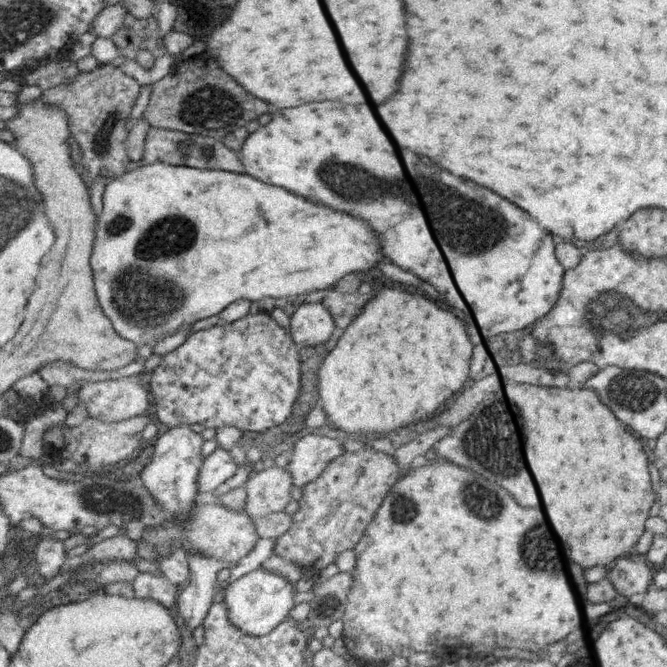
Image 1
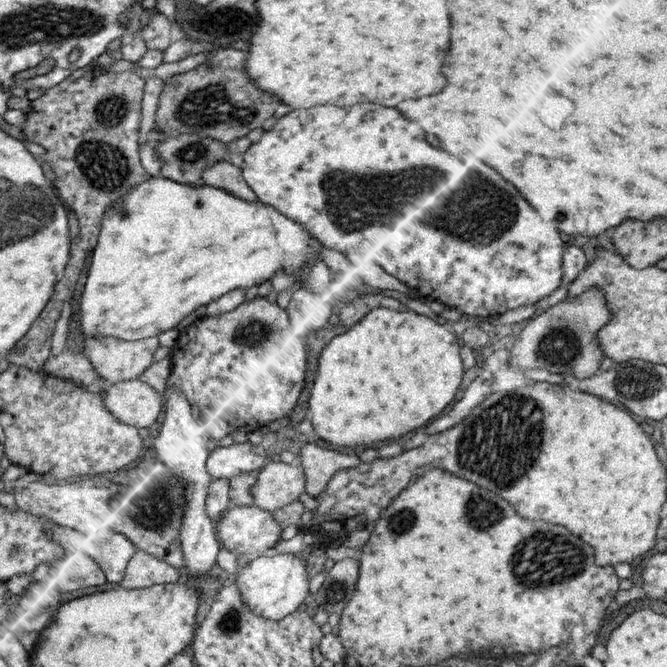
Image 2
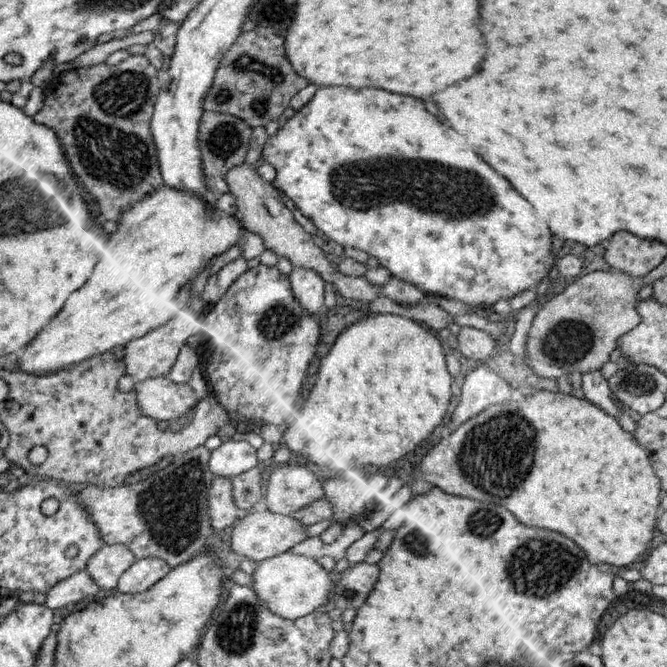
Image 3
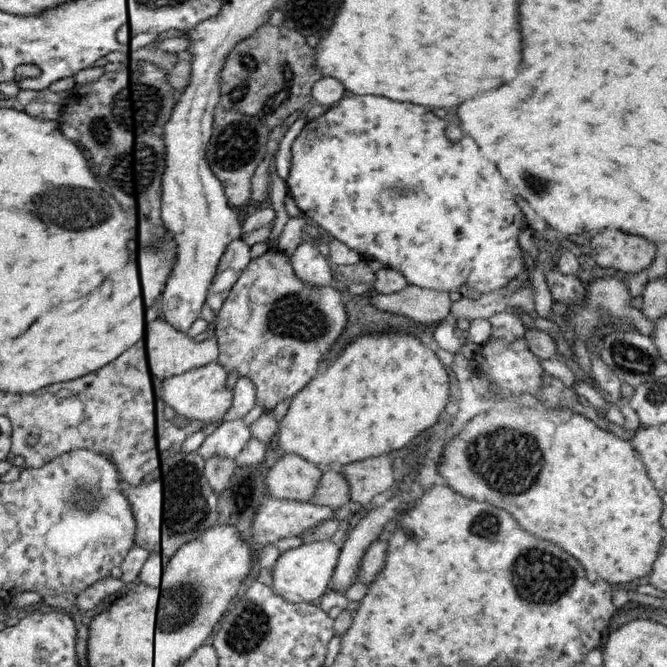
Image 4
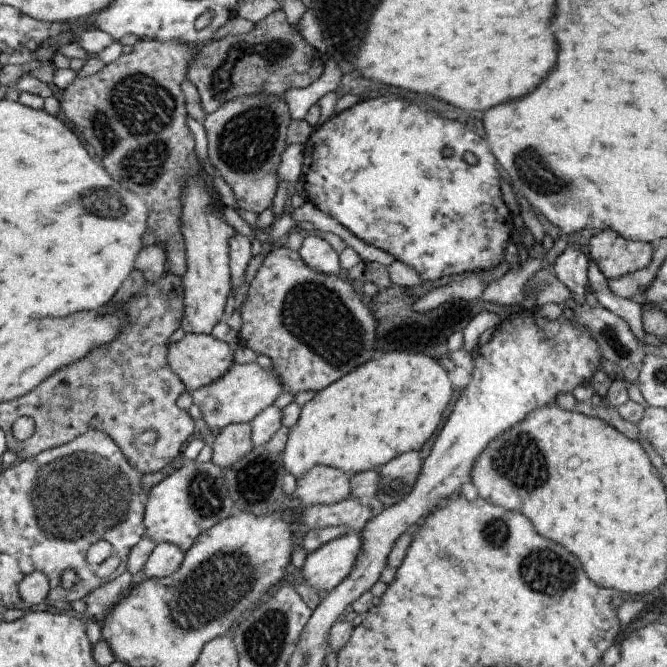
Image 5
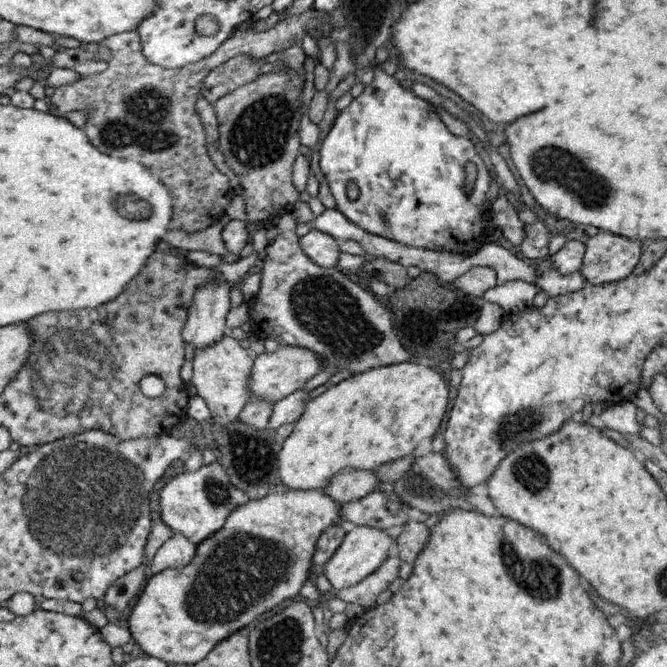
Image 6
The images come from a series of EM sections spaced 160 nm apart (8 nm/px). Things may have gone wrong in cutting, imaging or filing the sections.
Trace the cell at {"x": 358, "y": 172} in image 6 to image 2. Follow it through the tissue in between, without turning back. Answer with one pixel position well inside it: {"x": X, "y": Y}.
{"x": 361, "y": 179}

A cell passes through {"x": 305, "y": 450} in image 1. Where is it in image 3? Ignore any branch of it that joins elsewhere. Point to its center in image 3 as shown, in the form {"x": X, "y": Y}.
{"x": 349, "y": 496}

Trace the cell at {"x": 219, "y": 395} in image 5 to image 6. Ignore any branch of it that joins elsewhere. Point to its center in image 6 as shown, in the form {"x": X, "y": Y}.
{"x": 273, "y": 377}

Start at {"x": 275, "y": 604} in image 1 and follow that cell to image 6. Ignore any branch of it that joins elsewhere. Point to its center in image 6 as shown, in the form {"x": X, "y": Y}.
{"x": 362, "y": 549}

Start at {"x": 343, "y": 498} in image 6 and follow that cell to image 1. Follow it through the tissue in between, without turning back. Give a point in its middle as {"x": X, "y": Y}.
{"x": 267, "y": 492}

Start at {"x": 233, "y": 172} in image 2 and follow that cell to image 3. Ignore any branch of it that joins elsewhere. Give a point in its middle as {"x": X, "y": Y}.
{"x": 259, "y": 210}

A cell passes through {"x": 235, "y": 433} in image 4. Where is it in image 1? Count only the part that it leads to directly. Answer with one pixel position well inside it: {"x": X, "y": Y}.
{"x": 215, "y": 468}

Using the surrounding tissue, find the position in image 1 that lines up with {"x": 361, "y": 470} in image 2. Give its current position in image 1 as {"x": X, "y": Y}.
{"x": 365, "y": 470}

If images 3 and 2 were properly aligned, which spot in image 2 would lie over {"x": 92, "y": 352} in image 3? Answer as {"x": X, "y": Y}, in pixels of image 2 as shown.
{"x": 83, "y": 355}

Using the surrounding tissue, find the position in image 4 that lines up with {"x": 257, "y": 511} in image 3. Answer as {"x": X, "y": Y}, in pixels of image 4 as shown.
{"x": 248, "y": 505}

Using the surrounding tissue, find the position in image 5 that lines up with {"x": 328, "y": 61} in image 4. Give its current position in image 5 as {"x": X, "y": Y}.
{"x": 328, "y": 60}

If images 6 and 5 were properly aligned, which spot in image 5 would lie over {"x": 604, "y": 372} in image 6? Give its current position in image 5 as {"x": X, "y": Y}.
{"x": 609, "y": 369}

